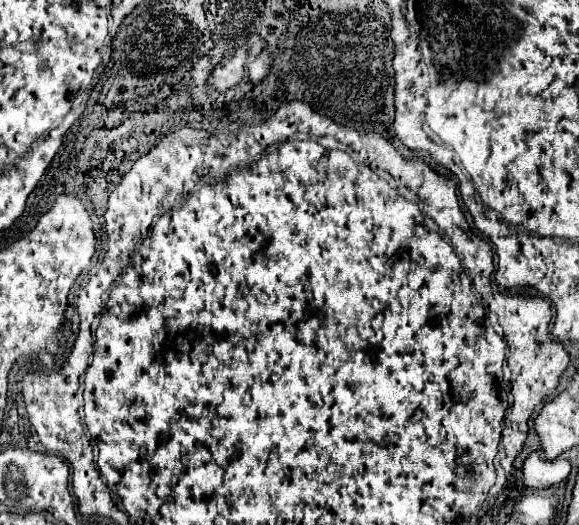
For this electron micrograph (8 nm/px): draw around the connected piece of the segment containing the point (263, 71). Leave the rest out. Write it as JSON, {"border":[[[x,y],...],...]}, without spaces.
{"border":[[[263,50],[261,52],[261,56],[257,58],[257,60],[253,60],[253,62],[249,62],[247,64],[247,72],[249,72],[249,76],[247,76],[247,80],[255,86],[255,84],[259,84],[261,82],[261,78],[265,78],[267,76],[267,70],[269,70],[269,54]]]}

